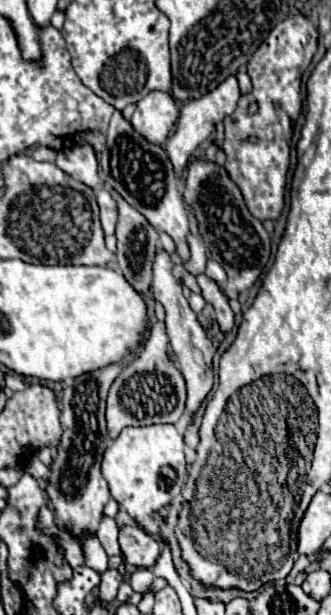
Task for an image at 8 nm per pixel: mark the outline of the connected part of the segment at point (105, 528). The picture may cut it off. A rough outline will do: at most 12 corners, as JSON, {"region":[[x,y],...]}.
{"region":[[104,515],[98,539],[108,555],[118,555],[118,525]]}

